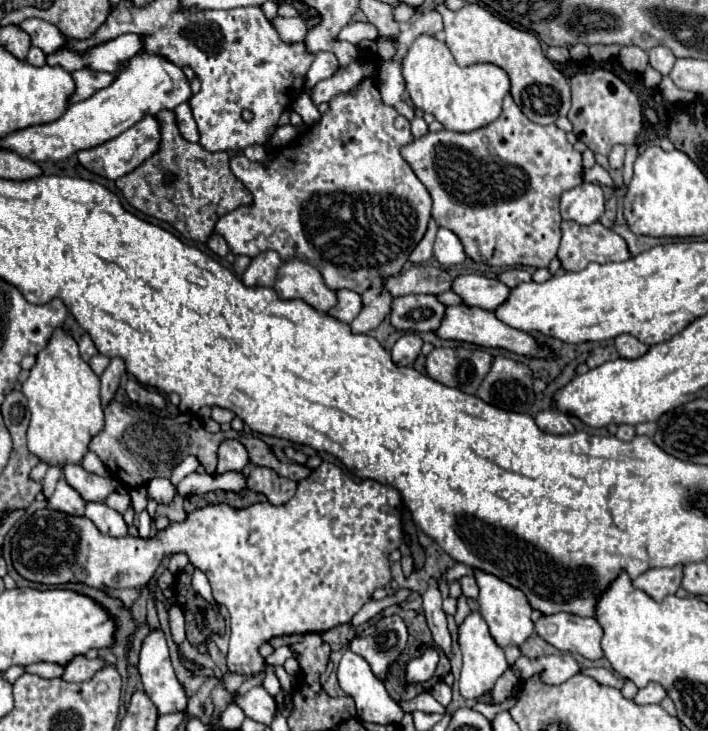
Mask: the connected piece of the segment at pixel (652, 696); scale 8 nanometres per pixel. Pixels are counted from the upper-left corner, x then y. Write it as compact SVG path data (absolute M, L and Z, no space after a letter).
M648 684L646 688L638 690L634 702L636 704L660 704L666 698L666 692L660 684Z

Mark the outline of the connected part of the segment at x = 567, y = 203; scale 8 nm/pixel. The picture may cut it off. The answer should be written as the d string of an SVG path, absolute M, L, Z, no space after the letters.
M582 182L580 186L566 190L560 198L560 214L564 220L578 224L592 224L604 214L604 194L598 184Z

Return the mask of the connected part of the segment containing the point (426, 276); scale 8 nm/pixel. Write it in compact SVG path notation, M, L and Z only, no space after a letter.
M412 266L410 270L400 272L400 276L382 278L382 288L390 296L406 296L406 294L442 294L450 290L452 276L442 268L434 266Z

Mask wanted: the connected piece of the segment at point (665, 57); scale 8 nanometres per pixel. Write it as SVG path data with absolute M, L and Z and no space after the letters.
M656 46L656 48L652 48L648 54L650 54L650 66L652 66L654 70L658 70L660 74L668 74L668 72L672 70L674 62L676 62L672 50L666 48L666 46Z

